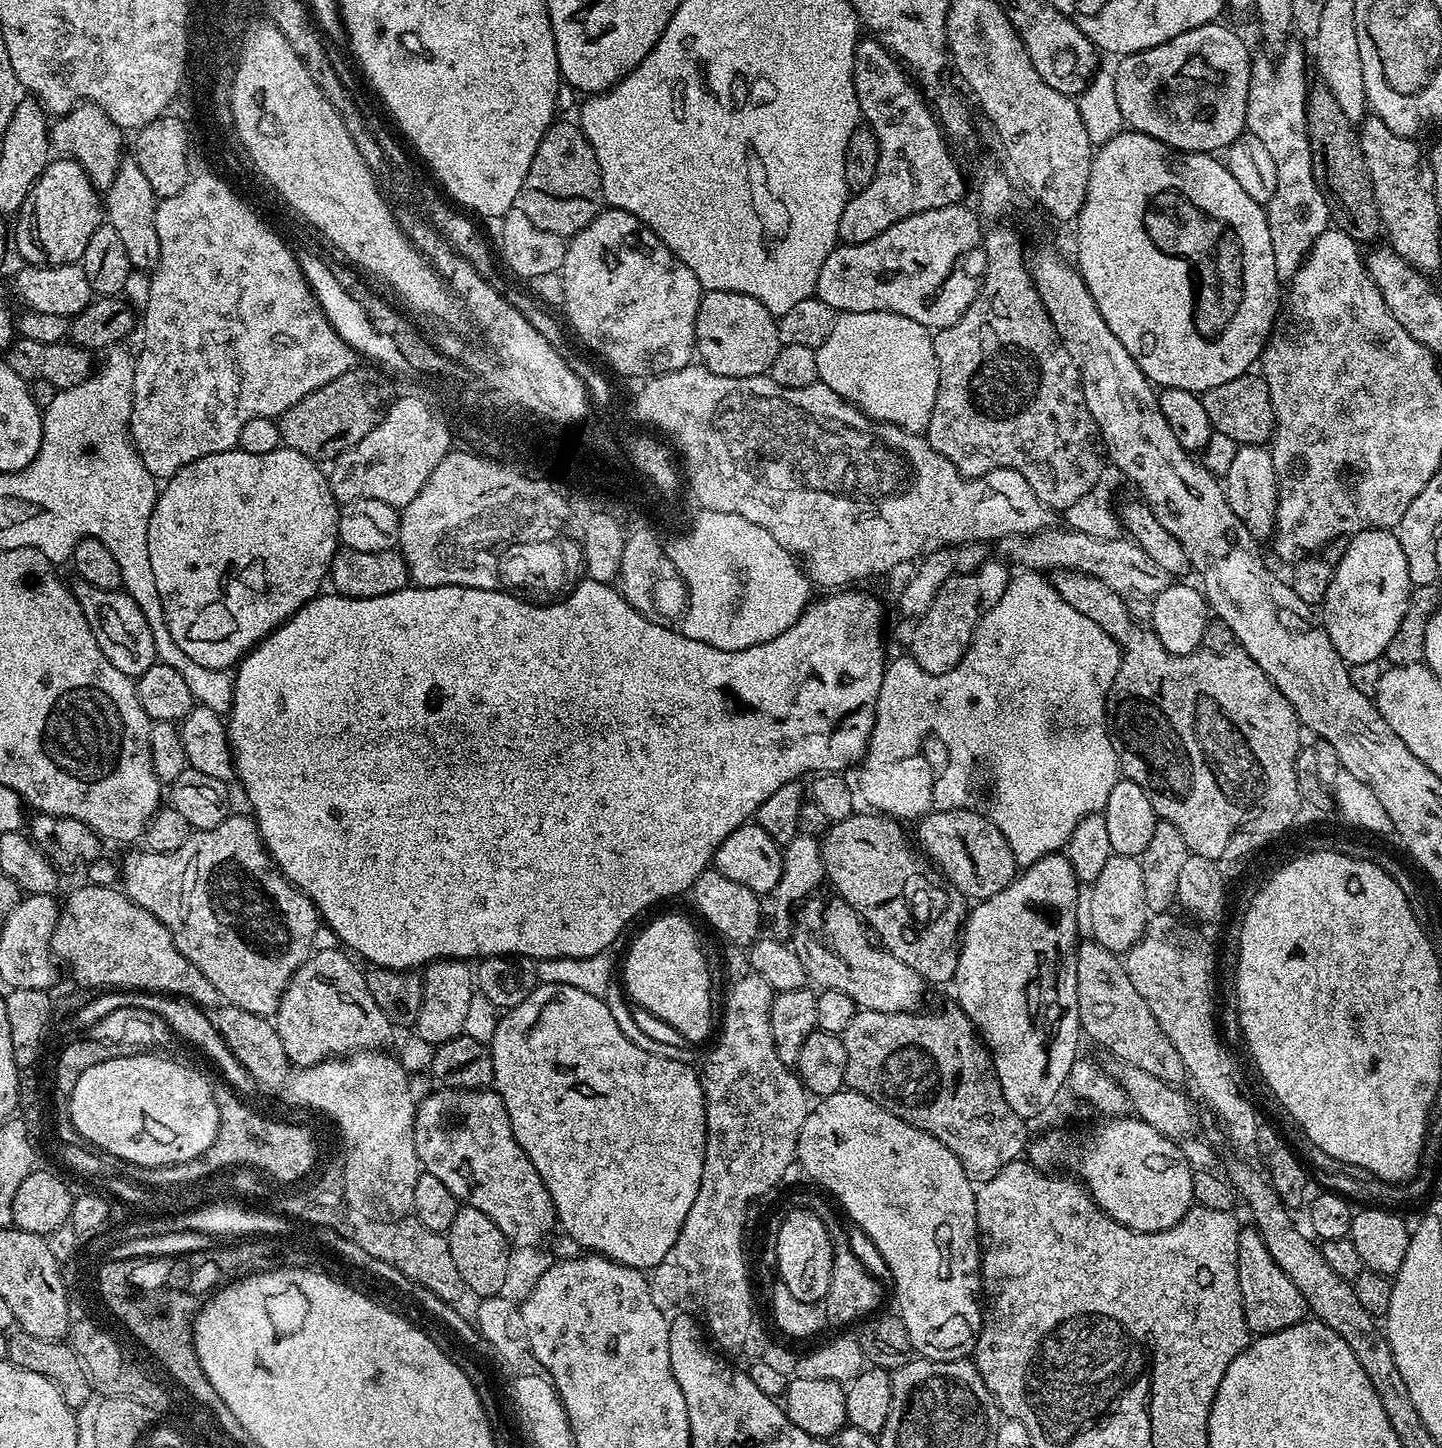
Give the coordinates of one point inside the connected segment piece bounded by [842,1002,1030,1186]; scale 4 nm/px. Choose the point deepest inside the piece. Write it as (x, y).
(931, 1069)

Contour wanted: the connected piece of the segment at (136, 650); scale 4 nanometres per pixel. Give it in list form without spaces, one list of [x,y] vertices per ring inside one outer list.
[[[83,582],[73,583],[71,590],[82,606],[82,614],[86,614],[86,622],[90,622],[94,638],[98,638],[102,654],[106,654],[106,658],[110,658],[110,662],[118,666],[122,674],[135,678],[146,674],[146,670],[150,670],[150,666],[157,663],[150,622],[146,622],[146,614],[142,614],[138,602],[134,602],[134,598],[130,598],[127,592],[98,590],[98,586],[90,586]]]

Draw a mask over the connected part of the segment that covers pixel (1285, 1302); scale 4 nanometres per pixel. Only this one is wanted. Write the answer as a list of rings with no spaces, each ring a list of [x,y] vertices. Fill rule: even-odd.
[[[1241,1227],[1238,1234],[1238,1286],[1242,1290],[1242,1306],[1246,1314],[1249,1333],[1263,1334],[1286,1330],[1299,1324],[1306,1316],[1306,1305],[1298,1286],[1270,1258],[1270,1250],[1262,1242],[1255,1227]]]

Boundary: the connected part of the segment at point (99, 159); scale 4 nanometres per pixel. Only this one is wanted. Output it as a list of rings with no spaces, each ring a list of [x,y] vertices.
[[[85,102],[66,116],[61,116],[51,125],[50,144],[57,153],[67,159],[77,160],[98,190],[106,190],[114,182],[120,163],[126,159],[124,152],[125,133],[113,122],[104,108]]]

